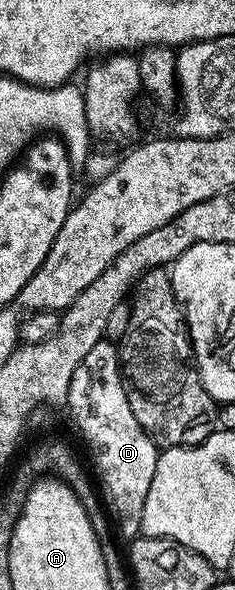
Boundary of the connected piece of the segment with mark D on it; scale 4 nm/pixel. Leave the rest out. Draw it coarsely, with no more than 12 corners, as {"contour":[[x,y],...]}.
{"contour":[[114,341],[93,344],[66,409],[118,537],[136,537],[161,450],[129,408]]}

